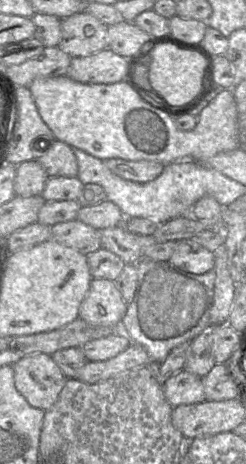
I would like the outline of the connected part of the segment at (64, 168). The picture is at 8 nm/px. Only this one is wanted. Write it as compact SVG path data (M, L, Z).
M55 139L36 161L49 177L77 177L78 163L72 147Z

